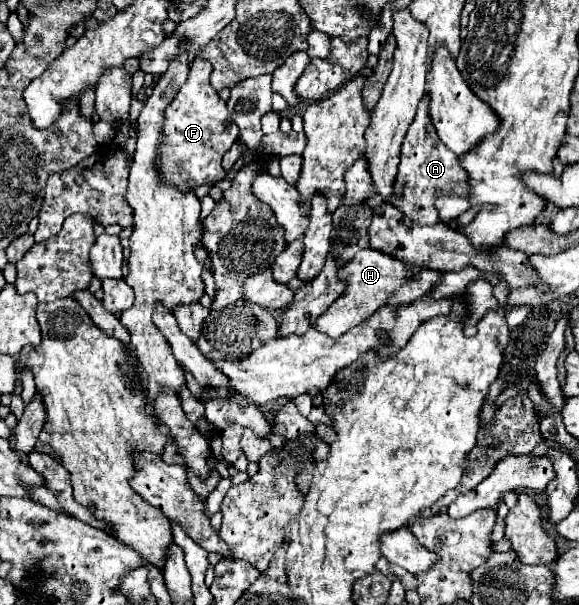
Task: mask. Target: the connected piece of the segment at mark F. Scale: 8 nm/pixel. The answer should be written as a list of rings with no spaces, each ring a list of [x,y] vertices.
[[[195,58],[191,62],[191,72],[187,82],[181,86],[173,102],[165,112],[165,142],[161,146],[159,170],[163,172],[163,180],[171,184],[183,184],[183,180],[193,180],[193,188],[203,182],[217,182],[225,176],[221,168],[223,154],[233,146],[239,138],[239,128],[231,122],[227,104],[219,98],[217,90],[211,86],[211,64],[203,58]]]

